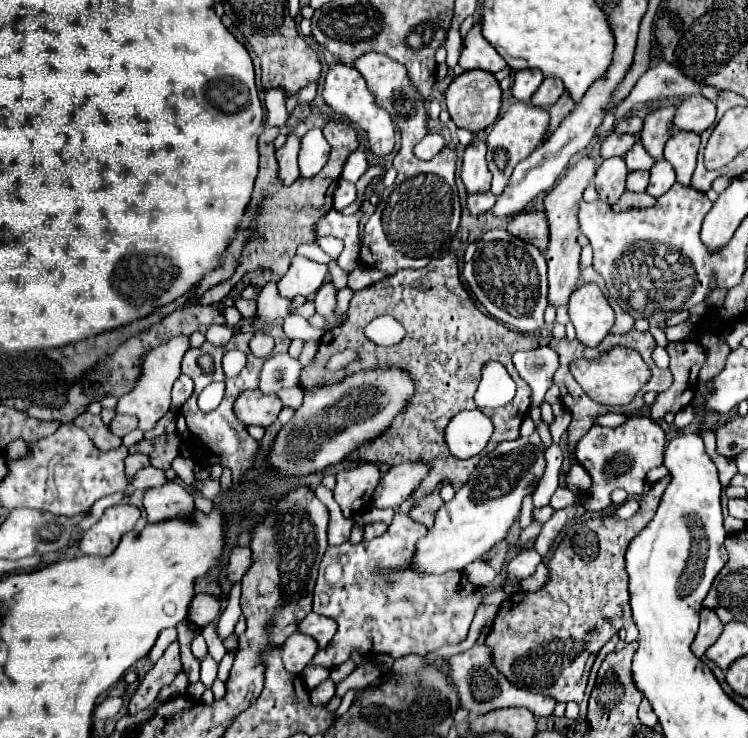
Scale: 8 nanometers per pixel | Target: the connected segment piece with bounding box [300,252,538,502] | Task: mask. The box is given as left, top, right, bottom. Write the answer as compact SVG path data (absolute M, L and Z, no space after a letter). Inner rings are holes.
M448 252L442 258L434 258L422 270L402 268L386 276L384 280L358 290L350 302L348 320L328 330L320 338L320 348L314 364L302 368L300 388L310 390L316 386L330 386L350 376L346 370L362 372L362 370L398 368L408 372L414 382L412 400L408 400L406 408L392 420L392 424L376 440L370 440L368 446L356 450L356 458L358 462L378 460L378 464L388 464L388 466L398 466L402 462L428 462L432 470L420 482L420 486L410 494L410 498L416 502L418 498L432 494L444 480L448 480L452 486L462 486L476 468L476 462L480 460L480 456L468 460L454 458L448 446L444 444L444 428L454 414L476 408L474 392L480 382L480 368L486 360L492 358L500 360L514 378L514 382L518 384L518 392L508 406L482 410L494 422L492 442L486 446L486 452L490 452L494 444L500 440L512 440L520 436L520 424L530 410L532 392L530 386L518 376L512 364L512 354L518 350L534 350L534 348L538 348L536 336L514 332L506 328L502 322L482 314L476 308L474 300L460 282L456 254ZM384 314L396 318L406 330L404 340L396 346L378 346L364 336L366 324ZM346 348L358 350L360 360L338 372L326 370L324 364L328 362L328 358Z

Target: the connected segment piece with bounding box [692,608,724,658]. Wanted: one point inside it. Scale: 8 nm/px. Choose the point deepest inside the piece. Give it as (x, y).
(710, 626)

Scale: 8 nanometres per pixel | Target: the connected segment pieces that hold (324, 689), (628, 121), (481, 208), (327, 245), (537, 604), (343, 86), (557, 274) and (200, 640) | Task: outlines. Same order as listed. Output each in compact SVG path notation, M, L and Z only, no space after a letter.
M330 678L324 680L314 690L310 690L310 702L316 704L316 706L318 704L328 704L334 698L334 688L336 688L336 684Z
M628 116L620 122L616 122L616 132L618 134L632 134L632 136L640 136L642 132L642 118L638 116Z
M484 192L484 194L472 194L468 196L468 210L472 216L480 216L484 212L488 212L496 202L496 196L492 192Z
M324 236L324 238L320 238L320 240L318 240L318 246L320 246L328 256L330 256L330 266L332 266L332 264L336 264L336 260L338 260L338 256L340 256L342 248L344 248L344 242L342 242L340 238Z
M670 476L656 482L650 492L640 498L640 510L630 520L616 518L598 518L576 522L558 544L552 558L546 562L548 580L542 590L534 594L510 594L502 604L494 618L494 626L486 636L486 644L492 648L496 668L504 672L504 676L526 690L552 696L558 702L580 702L584 696L584 688L588 682L588 672L598 650L632 620L630 596L628 596L628 574L624 568L624 554L628 544L636 534L644 530L644 526L654 518L658 502L670 482Z
M344 64L330 66L326 82L324 82L324 100L336 114L348 118L352 124L366 130L368 148L376 156L386 156L386 154L392 152L392 148L394 148L394 122L392 122L388 112L384 112L380 106L376 106L372 94L366 88L364 78L360 76L360 72L356 68L350 68L350 66L344 66Z
M582 158L576 166L572 166L562 178L560 182L552 188L552 192L548 192L546 200L544 200L544 208L546 208L546 218L550 224L550 246L544 252L546 262L548 262L548 304L558 308L564 306L570 298L570 294L576 290L576 282L580 276L580 244L576 242L580 230L578 230L578 222L576 222L576 206L582 198L584 188L590 184L590 180L594 178L596 172L596 164L592 158Z
M199 632L193 639L191 643L191 650L196 659L200 662L204 660L206 655L208 654L208 647L204 637L202 636L202 632Z

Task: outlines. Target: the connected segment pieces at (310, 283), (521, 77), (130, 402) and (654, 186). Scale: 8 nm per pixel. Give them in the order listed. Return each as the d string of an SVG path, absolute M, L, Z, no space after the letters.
M294 256L288 274L278 280L278 290L286 298L310 296L320 290L320 286L324 284L324 278L326 276L324 276L322 264L302 256Z
M526 68L516 72L514 76L514 84L512 84L512 94L522 100L522 102L530 102L532 94L538 90L538 86L542 84L544 74L536 68Z
M174 336L170 342L154 348L142 360L142 374L136 382L136 388L130 394L124 394L116 406L118 414L134 414L140 420L140 430L152 430L156 422L170 410L170 390L176 378L180 376L180 362L188 350L188 336Z
M660 160L652 166L650 170L650 184L646 188L646 192L654 198L660 198L662 194L666 194L672 184L676 182L676 176L674 176L674 170L672 170L672 164L668 164L666 160Z

